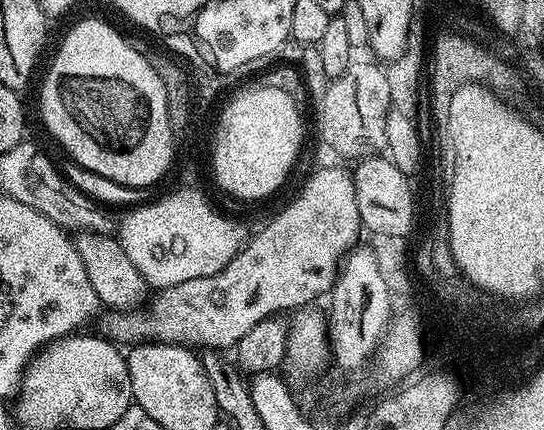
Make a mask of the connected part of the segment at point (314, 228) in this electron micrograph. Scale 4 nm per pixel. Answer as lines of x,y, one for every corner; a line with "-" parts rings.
322,168
310,176
310,181
302,188
302,193
287,208
282,208
254,237
239,249
238,253
216,273
215,276
192,278
188,282
174,285
172,290
157,293
158,301
147,310
109,313
106,328
109,339
122,346
135,342
161,342
197,346
202,350
233,349
267,316
281,313
281,308
298,308
310,304
317,296
325,297
338,278
338,269
347,251
359,243
358,235
363,235
362,219
356,202
354,178
342,168

